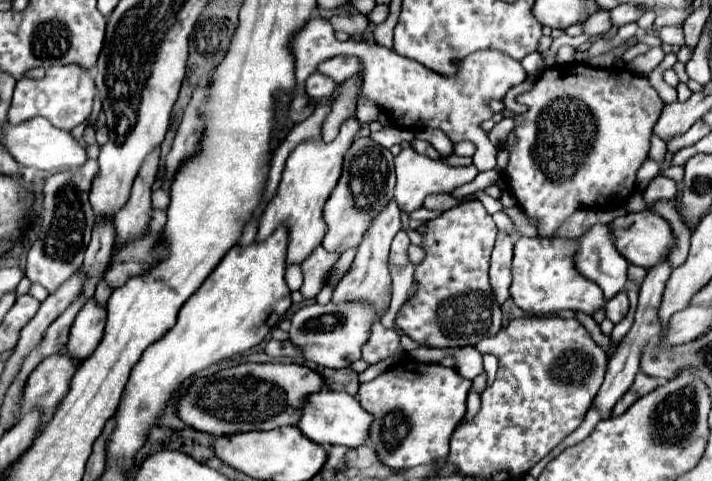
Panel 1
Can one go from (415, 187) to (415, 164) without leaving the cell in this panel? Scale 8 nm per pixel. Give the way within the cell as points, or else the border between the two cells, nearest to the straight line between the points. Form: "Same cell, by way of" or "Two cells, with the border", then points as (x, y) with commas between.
Same cell, by way of (415, 176)

